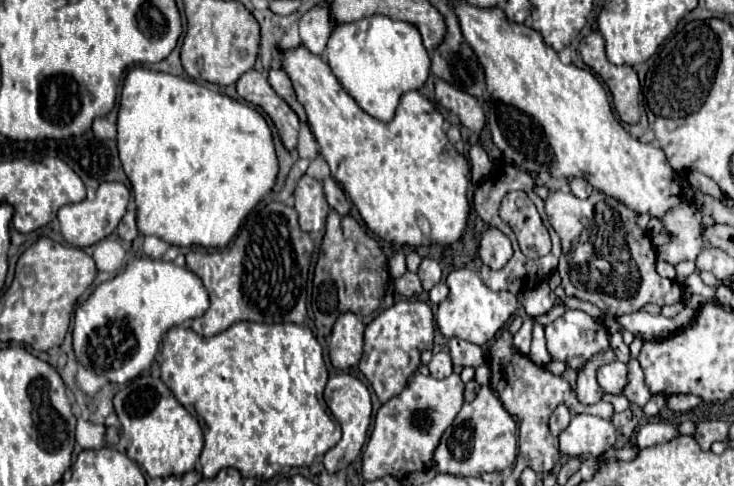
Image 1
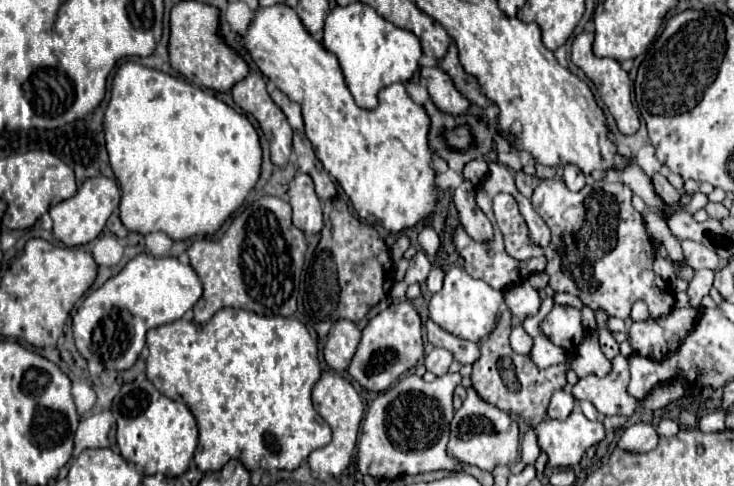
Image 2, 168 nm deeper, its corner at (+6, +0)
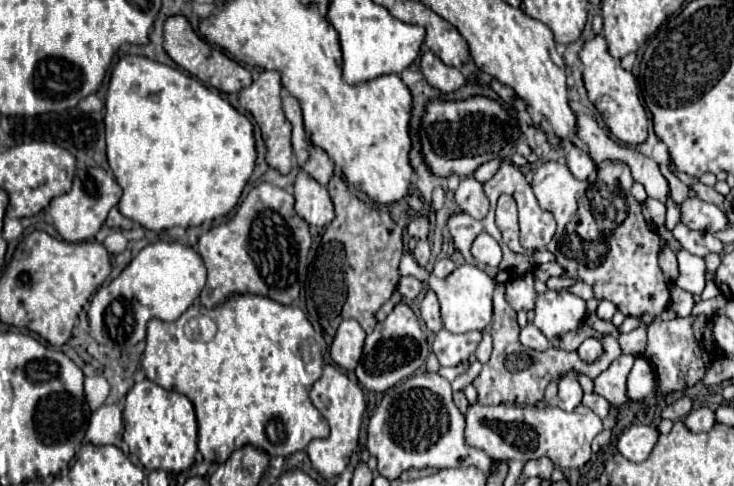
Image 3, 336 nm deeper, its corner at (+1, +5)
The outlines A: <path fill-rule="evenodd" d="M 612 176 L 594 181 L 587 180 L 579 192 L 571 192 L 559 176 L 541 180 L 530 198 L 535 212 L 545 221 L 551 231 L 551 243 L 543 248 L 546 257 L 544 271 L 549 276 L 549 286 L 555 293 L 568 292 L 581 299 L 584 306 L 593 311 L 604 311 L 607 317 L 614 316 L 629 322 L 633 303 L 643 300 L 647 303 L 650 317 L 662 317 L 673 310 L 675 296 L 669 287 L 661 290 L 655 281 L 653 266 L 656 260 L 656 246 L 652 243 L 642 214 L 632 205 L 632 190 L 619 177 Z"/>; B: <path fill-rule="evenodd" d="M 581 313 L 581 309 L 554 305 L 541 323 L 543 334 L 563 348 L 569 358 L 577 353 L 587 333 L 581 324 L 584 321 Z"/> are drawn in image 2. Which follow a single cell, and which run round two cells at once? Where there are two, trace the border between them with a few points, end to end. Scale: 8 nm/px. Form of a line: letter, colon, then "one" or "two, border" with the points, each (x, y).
A: one
B: one

